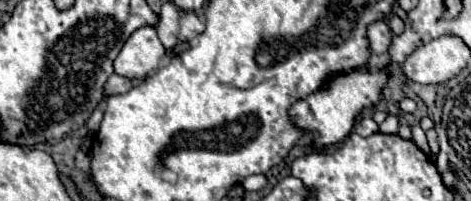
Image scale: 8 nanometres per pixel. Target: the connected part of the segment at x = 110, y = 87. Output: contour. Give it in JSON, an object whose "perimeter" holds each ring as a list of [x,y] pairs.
{"perimeter":[[[111,75],[107,79],[107,85],[103,87],[103,95],[109,97],[109,95],[121,95],[121,93],[127,93],[131,89],[131,81],[127,77],[121,77],[121,75]]]}

